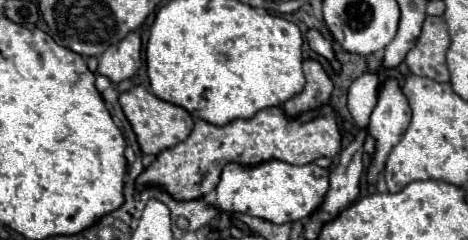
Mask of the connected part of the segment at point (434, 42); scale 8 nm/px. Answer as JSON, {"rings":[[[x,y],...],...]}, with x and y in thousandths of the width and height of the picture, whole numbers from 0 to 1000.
{"rings":[[[915,67],[889,192],[868,233],[876,300],[889,317],[923,325],[932,342],[957,342],[962,325],[953,267],[957,192],[962,192],[962,142],[953,92],[936,67]]]}

